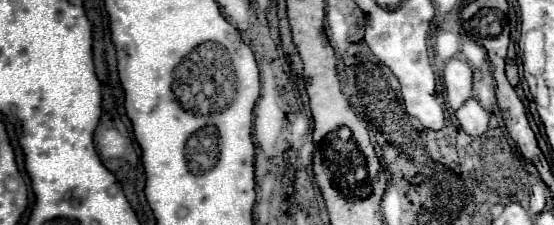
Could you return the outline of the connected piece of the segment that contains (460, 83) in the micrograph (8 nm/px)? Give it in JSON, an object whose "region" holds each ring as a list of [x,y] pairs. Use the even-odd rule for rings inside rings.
{"region":[[[450,59],[446,69],[444,69],[444,85],[448,91],[448,107],[452,111],[460,109],[460,105],[464,105],[464,101],[472,99],[472,69],[468,63],[460,61],[460,59]]]}

